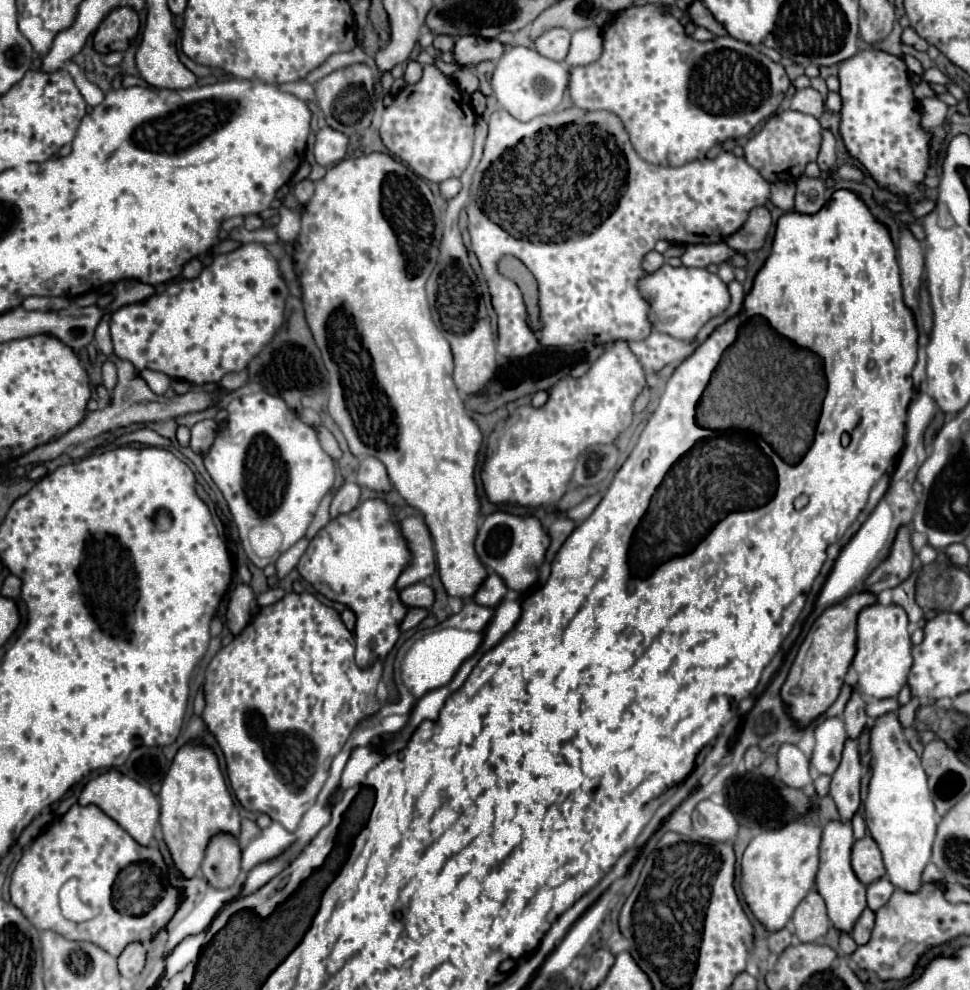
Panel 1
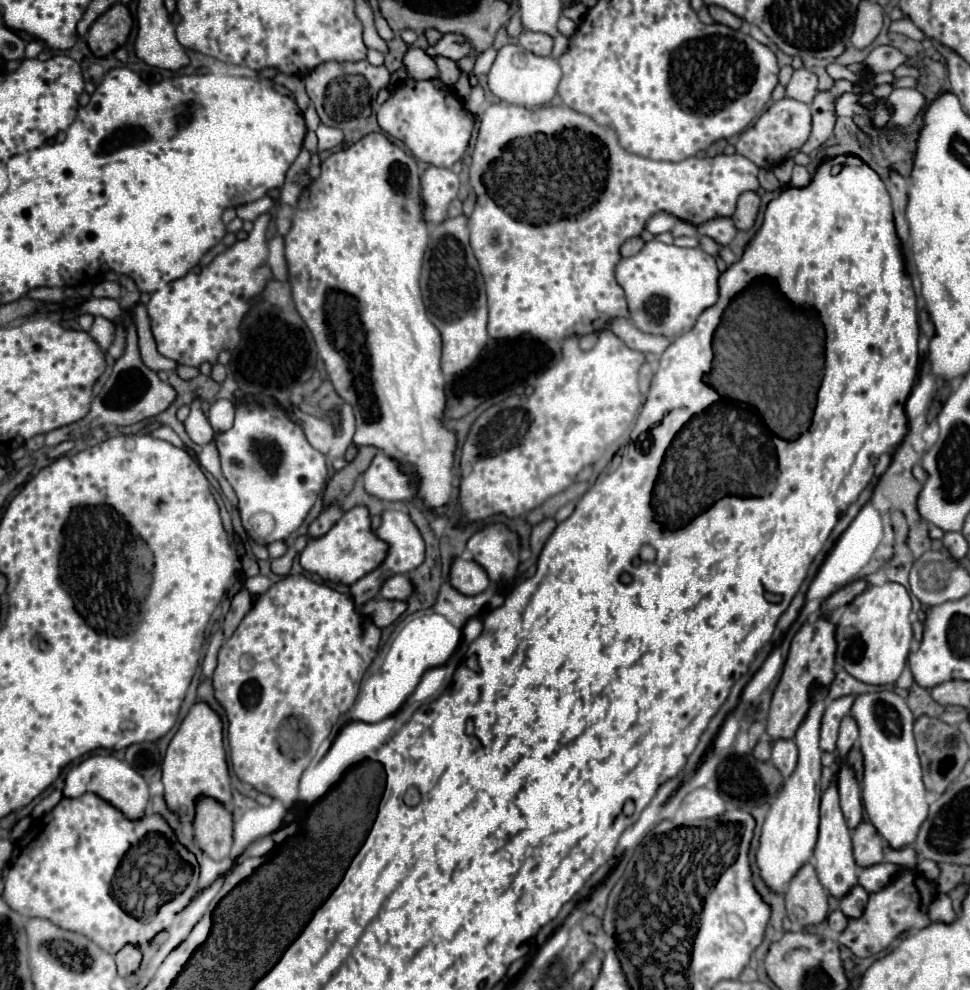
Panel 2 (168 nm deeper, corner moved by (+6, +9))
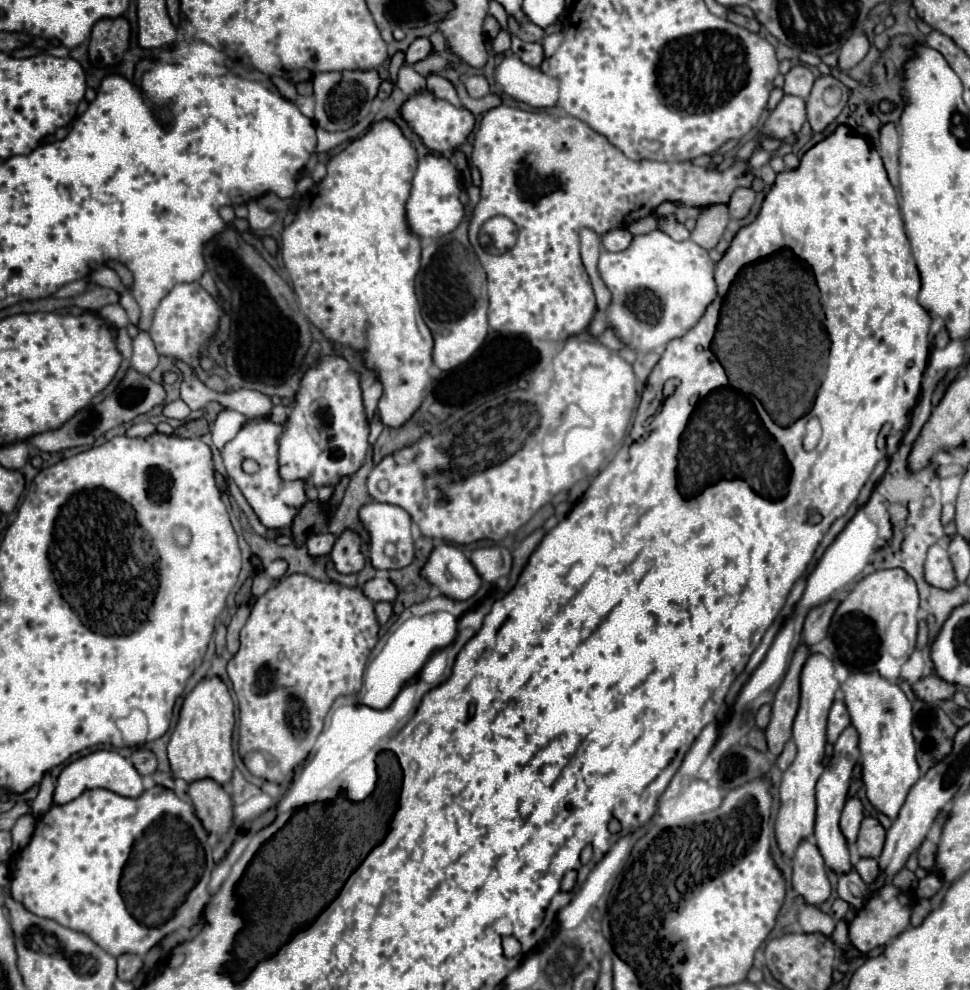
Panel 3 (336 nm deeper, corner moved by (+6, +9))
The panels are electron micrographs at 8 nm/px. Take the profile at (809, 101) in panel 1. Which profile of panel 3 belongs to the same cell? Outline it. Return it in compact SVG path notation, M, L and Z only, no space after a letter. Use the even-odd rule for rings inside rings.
M798 64L798 66L792 66L792 70L786 74L784 92L800 98L808 98L812 84L814 84L814 74L810 72L810 68L804 64Z

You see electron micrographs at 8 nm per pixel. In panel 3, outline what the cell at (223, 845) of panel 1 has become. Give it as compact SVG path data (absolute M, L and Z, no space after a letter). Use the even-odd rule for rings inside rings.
M196 780L188 786L188 798L192 800L196 818L204 828L216 828L218 838L226 838L232 826L232 798L214 780Z

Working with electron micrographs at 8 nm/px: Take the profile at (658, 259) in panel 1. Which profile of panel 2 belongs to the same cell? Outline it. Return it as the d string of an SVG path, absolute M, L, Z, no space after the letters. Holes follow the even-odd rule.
M634 236L634 238L628 238L622 248L620 248L620 256L622 258L628 258L628 256L634 256L636 252L640 252L640 248L644 246L644 240L640 236Z

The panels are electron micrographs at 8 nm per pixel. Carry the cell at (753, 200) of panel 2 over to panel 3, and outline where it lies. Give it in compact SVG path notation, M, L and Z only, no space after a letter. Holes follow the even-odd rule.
M738 188L732 194L730 204L728 204L730 216L732 218L744 218L750 212L752 204L754 204L754 190L752 188Z

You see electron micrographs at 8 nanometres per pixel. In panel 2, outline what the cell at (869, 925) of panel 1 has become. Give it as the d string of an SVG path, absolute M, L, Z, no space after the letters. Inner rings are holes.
M856 884L854 888L850 888L850 890L840 898L840 910L842 910L848 918L856 918L856 916L862 916L866 902L868 902L868 892L866 892L860 884Z

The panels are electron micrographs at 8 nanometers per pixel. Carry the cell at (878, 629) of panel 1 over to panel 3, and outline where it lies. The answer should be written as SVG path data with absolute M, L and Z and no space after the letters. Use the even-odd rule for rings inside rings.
M900 568L878 570L862 578L846 596L846 600L842 600L832 618L828 636L820 644L816 644L814 650L828 656L832 662L842 664L850 674L858 674L862 664L862 672L876 670L886 680L894 680L900 676L900 666L904 664L906 658L894 658L886 652L884 632L896 614L906 614L912 620L916 610L918 610L918 590L914 580Z

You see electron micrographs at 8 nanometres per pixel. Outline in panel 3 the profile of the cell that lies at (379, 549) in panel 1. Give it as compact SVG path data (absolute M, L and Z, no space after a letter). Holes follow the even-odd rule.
M350 528L336 538L336 544L328 556L340 574L358 574L366 566L366 556L360 552L360 536Z

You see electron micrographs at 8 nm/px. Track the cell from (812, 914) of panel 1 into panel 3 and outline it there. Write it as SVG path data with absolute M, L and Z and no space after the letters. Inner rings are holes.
M812 840L800 842L792 858L792 888L798 896L804 896L808 904L820 906L830 896L830 882L826 876L824 860Z

